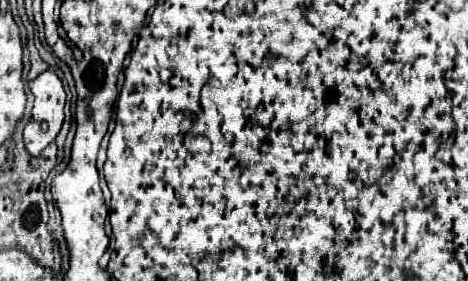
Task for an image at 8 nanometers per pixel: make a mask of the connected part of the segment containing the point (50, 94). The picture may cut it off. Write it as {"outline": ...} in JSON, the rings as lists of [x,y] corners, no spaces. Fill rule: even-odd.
{"outline":[[[47,70],[33,80],[31,92],[35,96],[35,106],[23,136],[29,154],[39,156],[55,140],[63,126],[65,90],[59,76],[53,70]]]}

